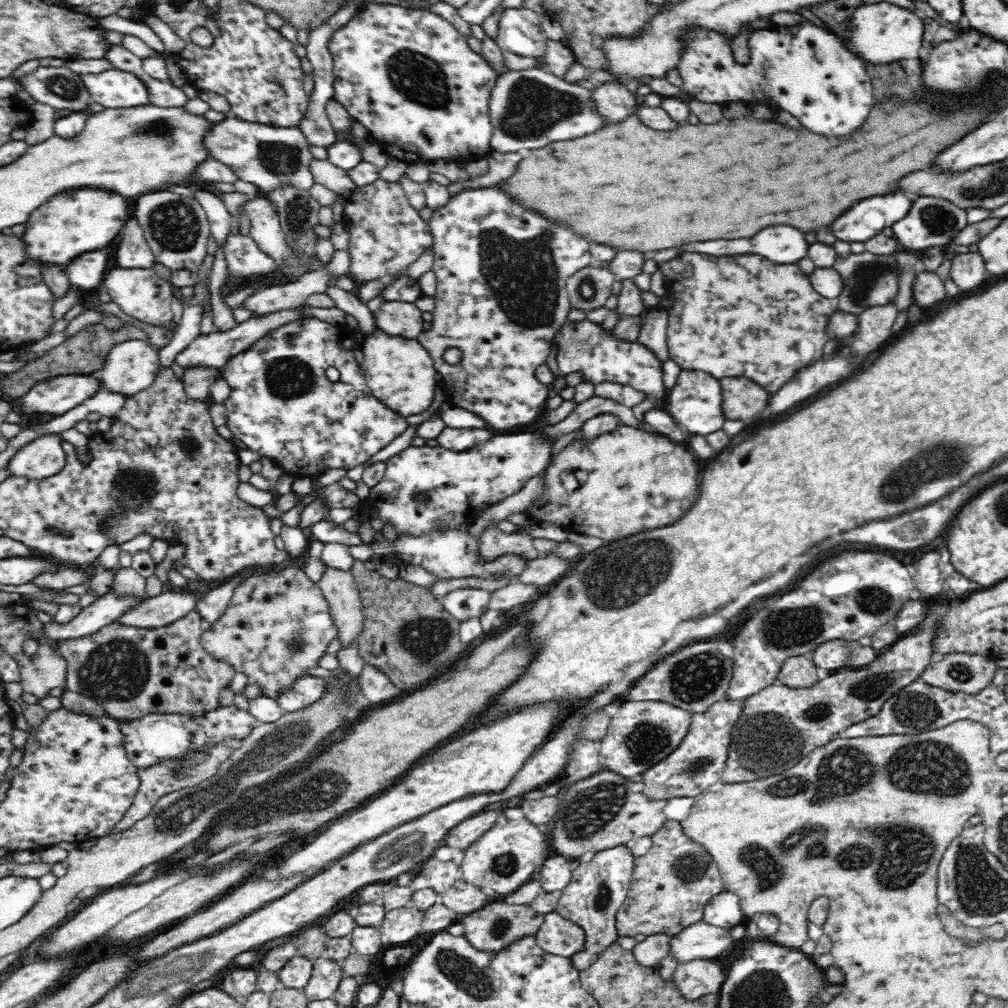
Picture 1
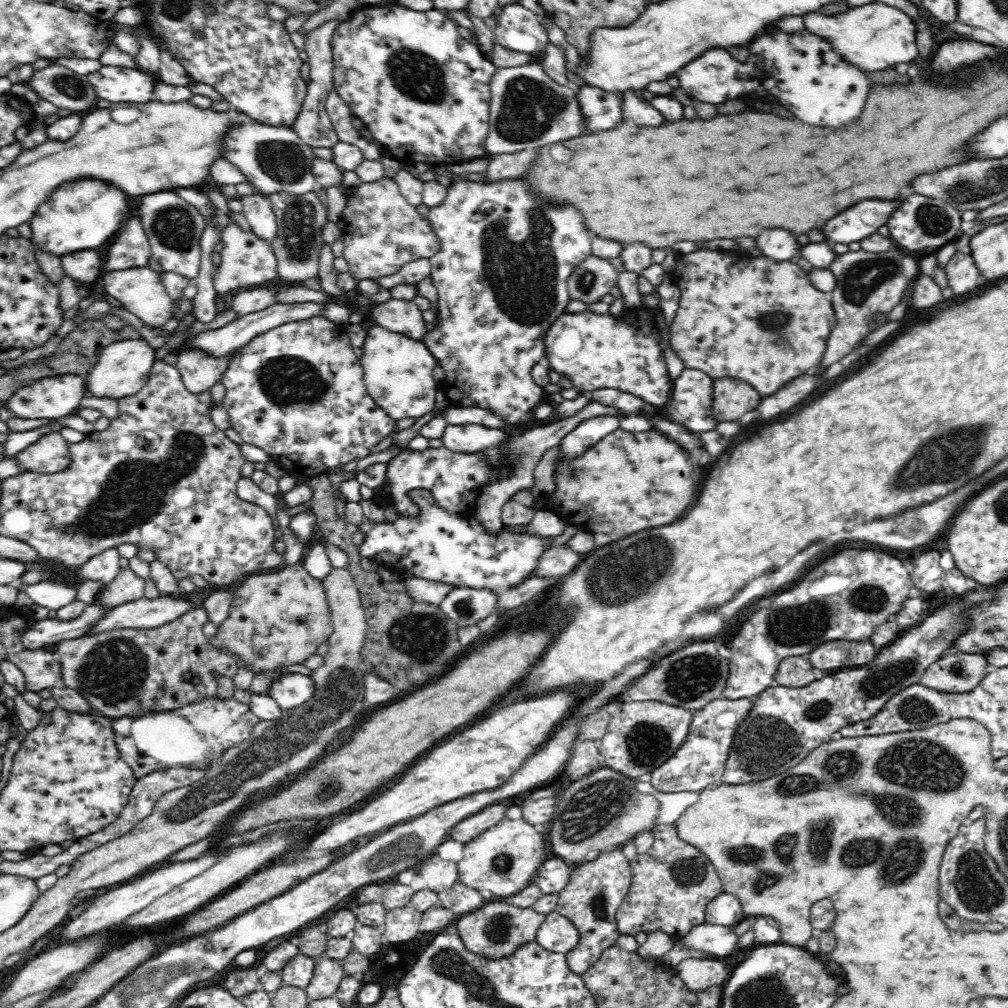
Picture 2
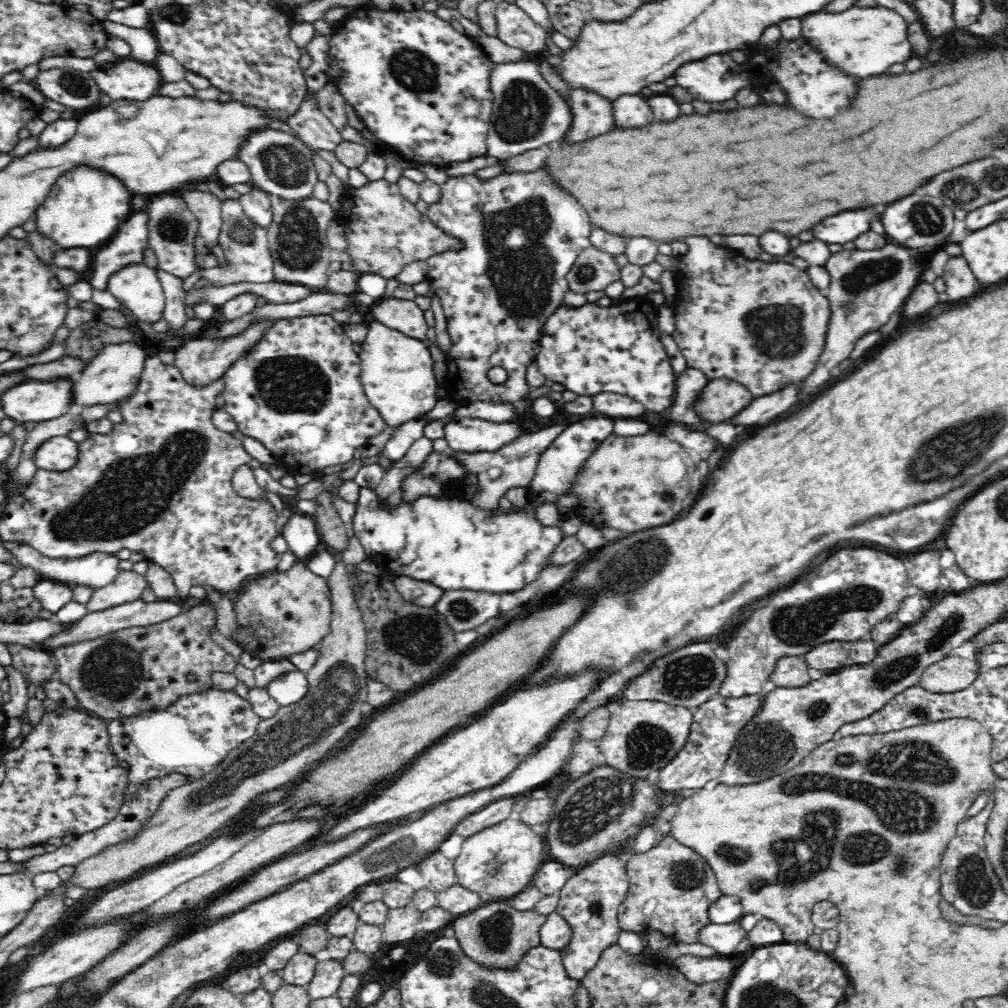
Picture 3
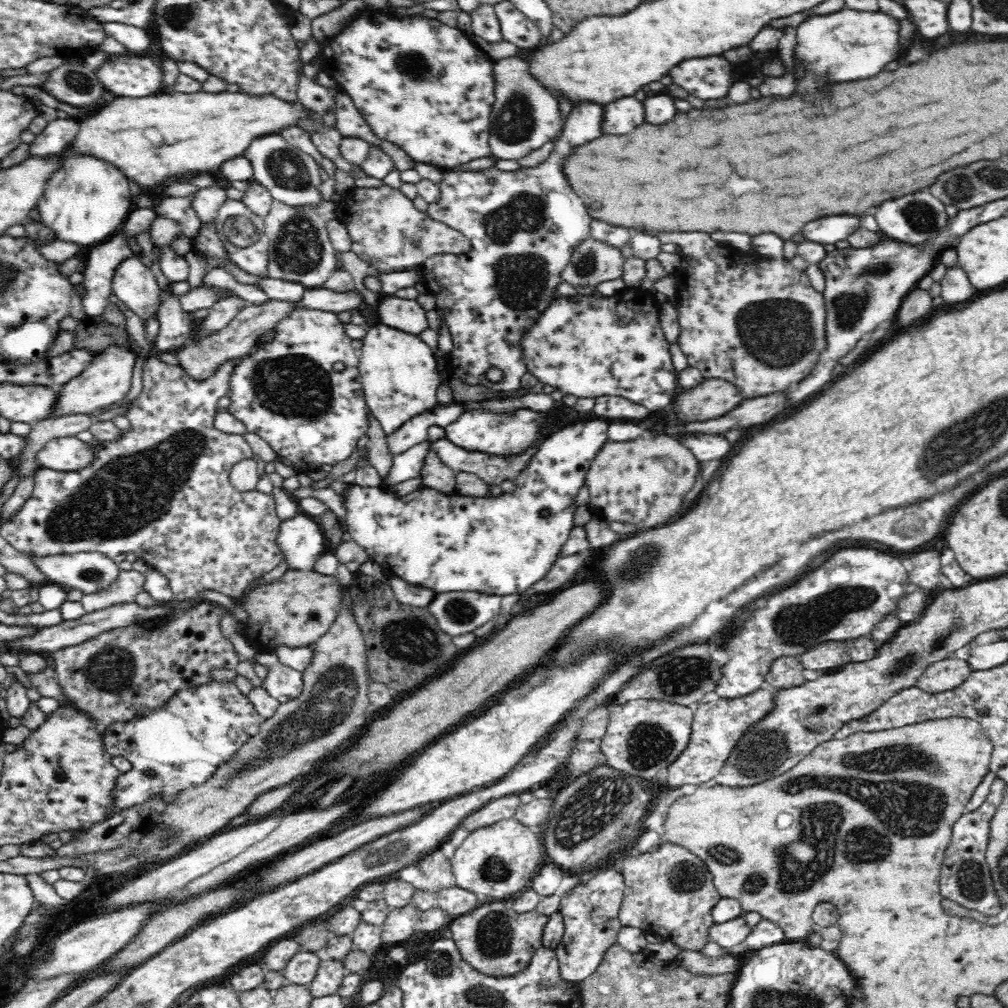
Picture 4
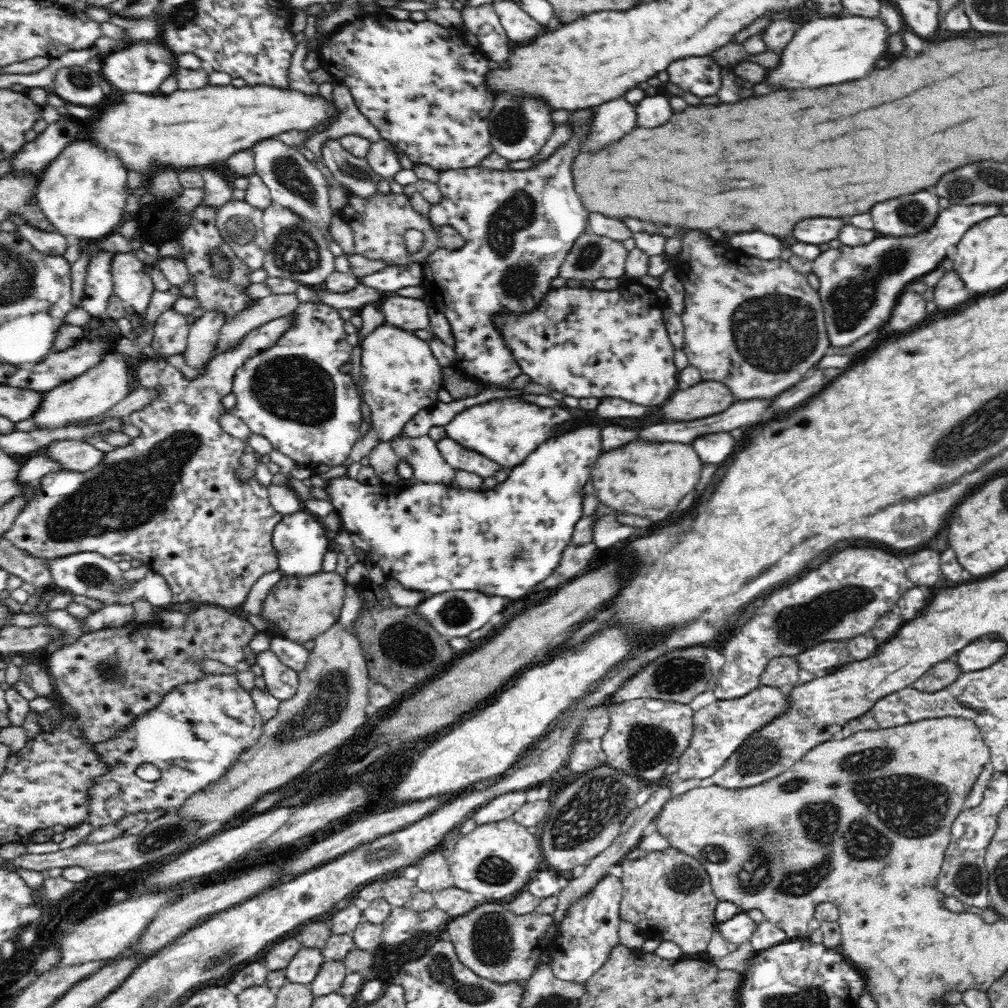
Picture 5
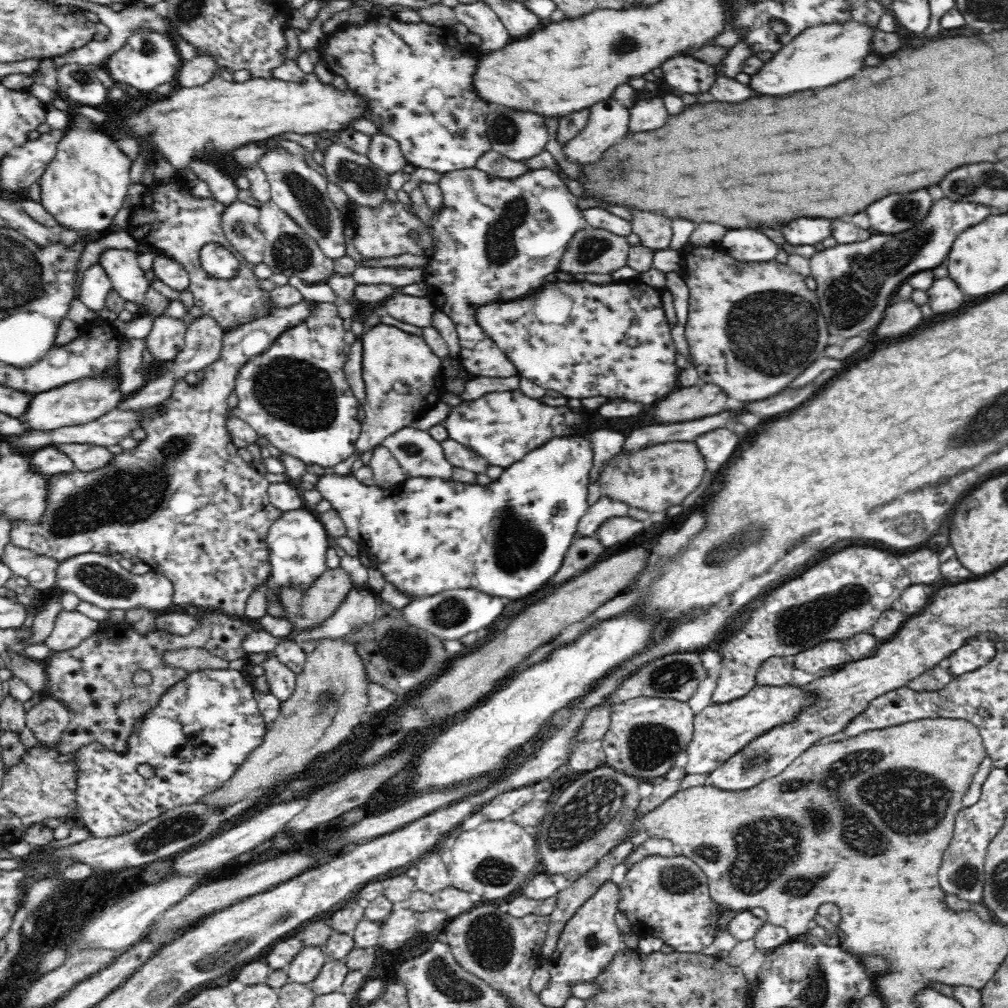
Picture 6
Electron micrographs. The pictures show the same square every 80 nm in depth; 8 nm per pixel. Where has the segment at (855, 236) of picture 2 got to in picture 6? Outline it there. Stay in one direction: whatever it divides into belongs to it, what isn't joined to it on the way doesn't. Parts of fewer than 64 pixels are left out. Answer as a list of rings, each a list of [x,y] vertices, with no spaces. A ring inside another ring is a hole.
[[[798,218],[780,228],[786,244],[804,246],[816,244],[830,234],[830,220],[814,220],[814,218]]]

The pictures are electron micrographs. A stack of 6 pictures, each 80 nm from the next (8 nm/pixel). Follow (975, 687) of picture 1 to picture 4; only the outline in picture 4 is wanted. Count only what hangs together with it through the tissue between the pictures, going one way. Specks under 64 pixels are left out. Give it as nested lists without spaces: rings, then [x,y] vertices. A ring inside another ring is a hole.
[[[946,658],[931,664],[920,675],[915,687],[928,693],[950,690],[959,685],[972,671],[964,659]]]

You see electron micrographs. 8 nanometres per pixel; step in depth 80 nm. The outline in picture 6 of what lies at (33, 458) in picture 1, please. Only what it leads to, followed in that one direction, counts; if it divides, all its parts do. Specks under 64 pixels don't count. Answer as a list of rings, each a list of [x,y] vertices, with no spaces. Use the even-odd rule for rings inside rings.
[[[90,443],[58,444],[60,449],[66,451],[74,461],[77,472],[94,472],[114,462],[116,455],[110,452],[106,446]]]

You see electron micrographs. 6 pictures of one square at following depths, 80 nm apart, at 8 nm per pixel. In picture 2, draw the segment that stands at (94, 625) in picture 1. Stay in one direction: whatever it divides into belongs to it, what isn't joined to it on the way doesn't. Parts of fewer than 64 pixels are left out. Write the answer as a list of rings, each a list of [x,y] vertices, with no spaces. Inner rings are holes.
[[[94,601],[87,605],[84,614],[76,620],[68,622],[56,618],[36,620],[19,632],[19,641],[24,644],[26,649],[34,650],[43,648],[44,644],[54,644],[61,640],[85,636],[87,628],[95,623],[108,609],[110,608],[100,608],[97,601]]]

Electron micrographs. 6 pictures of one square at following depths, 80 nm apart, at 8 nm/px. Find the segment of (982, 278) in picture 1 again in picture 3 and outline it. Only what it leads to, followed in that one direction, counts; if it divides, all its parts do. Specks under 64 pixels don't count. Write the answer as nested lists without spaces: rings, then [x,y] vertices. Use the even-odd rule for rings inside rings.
[[[962,256],[950,258],[945,266],[942,279],[945,284],[946,296],[950,300],[964,300],[974,296],[980,290],[980,284],[972,276],[970,268]]]

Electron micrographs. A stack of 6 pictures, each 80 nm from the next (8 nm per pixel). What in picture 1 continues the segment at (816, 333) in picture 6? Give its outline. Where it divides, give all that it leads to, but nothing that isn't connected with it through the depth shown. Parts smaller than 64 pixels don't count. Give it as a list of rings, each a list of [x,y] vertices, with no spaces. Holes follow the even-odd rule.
[[[684,252],[659,267],[665,274],[668,292],[674,296],[667,318],[669,359],[682,370],[708,372],[713,378],[742,376],[766,392],[776,392],[802,368],[822,360],[828,351],[830,316],[837,311],[835,300],[816,292],[809,276],[796,264],[774,264],[760,254],[726,258]]]

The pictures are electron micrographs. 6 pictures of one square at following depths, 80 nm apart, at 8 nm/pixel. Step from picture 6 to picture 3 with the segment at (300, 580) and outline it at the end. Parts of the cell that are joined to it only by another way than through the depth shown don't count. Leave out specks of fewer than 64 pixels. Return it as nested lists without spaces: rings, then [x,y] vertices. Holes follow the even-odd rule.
[[[294,513],[282,527],[281,535],[296,563],[308,563],[319,549],[325,547],[317,524],[310,515]]]

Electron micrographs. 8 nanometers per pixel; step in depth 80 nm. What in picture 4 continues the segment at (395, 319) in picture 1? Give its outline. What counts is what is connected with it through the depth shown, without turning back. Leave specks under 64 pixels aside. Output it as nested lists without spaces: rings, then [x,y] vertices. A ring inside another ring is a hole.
[[[392,294],[392,298],[386,298],[380,306],[377,305],[380,320],[392,328],[402,332],[420,334],[428,329],[426,310],[416,300],[398,298]]]

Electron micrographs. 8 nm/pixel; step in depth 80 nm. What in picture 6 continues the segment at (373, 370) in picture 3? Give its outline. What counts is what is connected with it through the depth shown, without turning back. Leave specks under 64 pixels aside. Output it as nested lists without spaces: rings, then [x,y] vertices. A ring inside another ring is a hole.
[[[376,324],[362,338],[364,362],[362,362],[365,383],[365,409],[356,451],[359,454],[378,446],[386,436],[412,424],[413,420],[440,401],[440,394],[446,392],[445,378],[442,376],[440,357],[434,354],[428,344],[416,336],[408,334],[396,326]],[[394,382],[404,382],[410,386],[410,394],[392,394]]]

